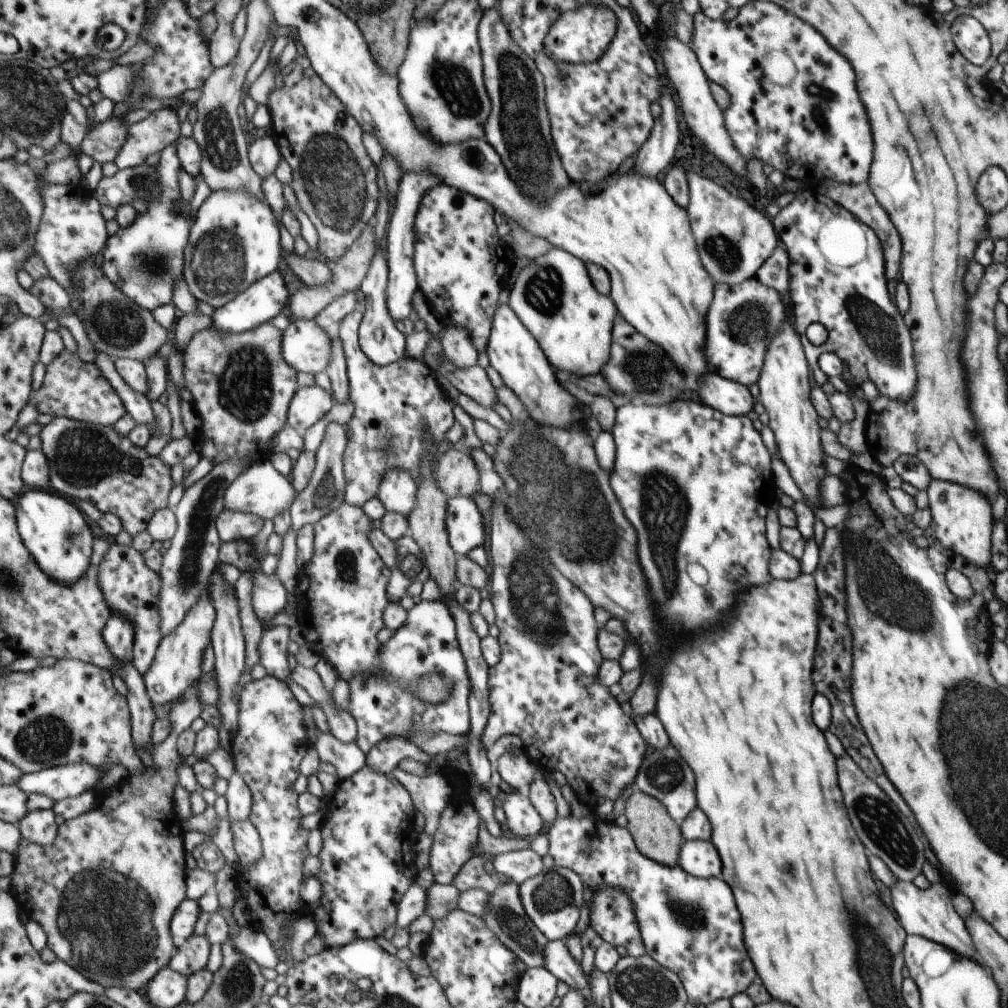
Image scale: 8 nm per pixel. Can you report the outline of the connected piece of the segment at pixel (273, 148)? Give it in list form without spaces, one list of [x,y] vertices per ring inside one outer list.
[[[272,132],[270,136],[259,138],[251,144],[250,156],[256,172],[264,178],[272,176],[284,160],[282,150]]]

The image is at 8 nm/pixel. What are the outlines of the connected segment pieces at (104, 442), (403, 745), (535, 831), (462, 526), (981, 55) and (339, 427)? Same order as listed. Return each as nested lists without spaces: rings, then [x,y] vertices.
[[[55,417],[44,426],[41,438],[42,448],[46,452],[46,456],[50,458],[52,467],[51,489],[75,502],[90,500],[97,504],[102,512],[120,516],[125,530],[134,537],[148,530],[148,525],[151,524],[156,513],[171,505],[171,494],[175,489],[174,480],[172,480],[172,466],[168,466],[160,455],[152,455],[144,447],[136,446],[136,442],[132,442],[132,438],[120,434],[116,430],[116,426],[97,425],[66,417]]]
[[[402,736],[384,738],[366,753],[366,764],[372,766],[372,770],[378,770],[380,774],[390,775],[404,758],[413,758],[418,762],[432,764],[434,760],[429,754],[422,752],[414,742],[408,742]]]
[[[513,792],[502,795],[506,826],[520,838],[532,840],[542,832],[544,820],[528,796]]]
[[[452,497],[449,500],[447,530],[456,556],[467,555],[473,548],[487,545],[487,523],[473,497]]]
[[[963,15],[951,26],[955,45],[976,66],[982,66],[991,53],[991,40],[980,21]]]
[[[332,422],[328,426],[324,442],[317,450],[319,465],[316,468],[315,477],[312,478],[308,490],[304,494],[297,496],[294,506],[291,508],[293,516],[293,526],[296,532],[300,532],[306,525],[314,526],[320,520],[338,510],[347,502],[346,490],[348,490],[348,476],[346,474],[346,451],[348,450],[348,431],[346,424]]]

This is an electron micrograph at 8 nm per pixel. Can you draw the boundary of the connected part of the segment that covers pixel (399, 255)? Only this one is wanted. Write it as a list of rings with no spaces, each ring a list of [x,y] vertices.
[[[420,170],[420,174],[412,172],[408,178],[404,178],[399,188],[399,196],[394,196],[394,212],[389,216],[386,236],[386,256],[388,256],[388,286],[386,286],[386,306],[396,323],[406,319],[412,312],[414,294],[419,289],[419,279],[416,278],[414,257],[416,242],[419,241],[416,231],[416,210],[420,210],[420,202],[424,200],[424,194],[434,186],[440,186],[440,178]]]

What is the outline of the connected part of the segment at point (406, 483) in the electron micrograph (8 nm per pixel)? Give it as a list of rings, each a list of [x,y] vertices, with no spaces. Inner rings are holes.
[[[392,468],[388,470],[388,472],[384,474],[383,484],[379,486],[378,497],[388,512],[398,512],[398,514],[402,514],[402,516],[409,517],[412,509],[415,508],[416,502],[416,484],[414,484],[410,472],[402,470],[402,468]]]

